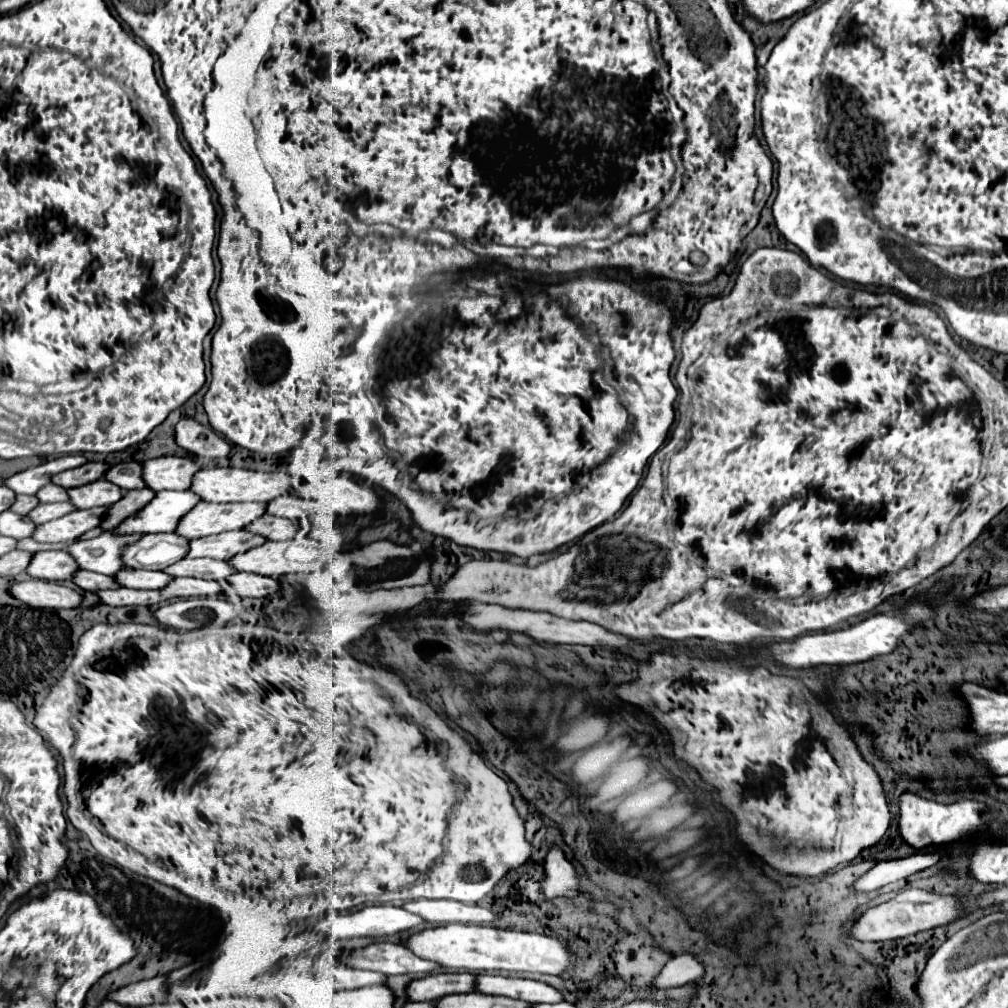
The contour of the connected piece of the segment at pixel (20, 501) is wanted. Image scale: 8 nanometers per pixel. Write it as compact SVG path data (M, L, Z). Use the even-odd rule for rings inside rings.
M17 495L11 511L15 511L17 515L27 515L33 507L37 507L37 503L39 503L39 499L35 495L33 497L29 497L29 495Z

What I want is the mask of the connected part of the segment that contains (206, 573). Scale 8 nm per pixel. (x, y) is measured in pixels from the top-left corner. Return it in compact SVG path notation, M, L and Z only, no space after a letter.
M181 559L173 563L171 567L165 569L167 575L171 577L201 577L201 579L215 579L221 581L229 577L233 571L227 567L225 561L215 561L215 559Z

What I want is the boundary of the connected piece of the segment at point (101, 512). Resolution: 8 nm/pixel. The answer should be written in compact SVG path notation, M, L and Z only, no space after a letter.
M93 507L93 509L85 509L85 511L71 511L67 515L63 515L61 519L53 519L47 523L41 523L35 531L33 531L33 539L41 541L41 543L71 543L77 537L81 537L85 531L97 527L101 523L101 519L105 517L107 507Z

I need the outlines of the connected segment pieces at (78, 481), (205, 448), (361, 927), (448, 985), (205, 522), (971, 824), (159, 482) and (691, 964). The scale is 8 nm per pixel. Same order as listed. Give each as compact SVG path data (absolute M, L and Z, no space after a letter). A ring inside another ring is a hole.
M85 463L81 467L75 467L75 469L53 475L51 483L59 485L59 487L65 487L65 489L79 487L79 485L87 485L87 483L93 483L93 481L101 479L107 469L109 469L109 465L105 465L105 463ZM67 481L71 481L71 483L67 483Z
M189 417L177 423L175 439L177 445L187 451L189 457L191 453L200 468L209 460L225 457L231 449L229 443L219 433L215 433L211 427L203 427L201 423Z
M375 905L363 907L353 913L331 913L317 923L317 931L331 939L351 937L385 937L401 931L413 931L423 927L425 921L401 907Z
M437 973L413 979L405 987L409 1001L437 1001L443 995L475 991L473 973Z
M197 503L177 523L175 533L185 539L207 537L247 527L265 513L265 503Z
M905 793L901 797L901 819L899 819L899 831L903 839L913 847L913 849L925 849L925 847L935 847L935 845L947 845L957 841L963 835L975 833L981 829L985 823L989 823L989 815L979 815L977 803L963 799L953 805L939 805L935 801L927 801L919 795Z
M157 457L143 461L143 481L151 491L189 489L197 465L187 457Z
M677 955L667 961L667 965L655 977L651 987L655 987L655 989L681 987L681 985L687 985L701 977L703 977L703 965L697 963L693 955Z

